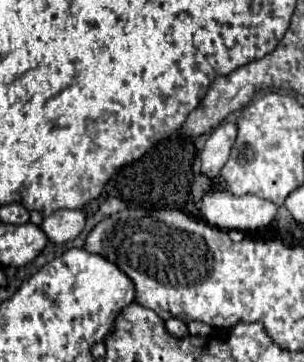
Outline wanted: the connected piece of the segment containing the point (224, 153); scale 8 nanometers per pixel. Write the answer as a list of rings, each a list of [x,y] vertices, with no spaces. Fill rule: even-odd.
[[[223,124],[213,130],[213,134],[207,138],[205,148],[201,152],[201,174],[209,180],[217,178],[221,168],[225,166],[231,146],[235,142],[237,128],[235,124]]]

